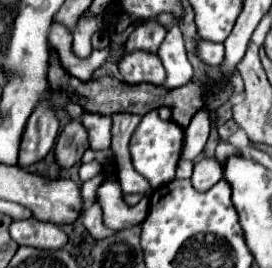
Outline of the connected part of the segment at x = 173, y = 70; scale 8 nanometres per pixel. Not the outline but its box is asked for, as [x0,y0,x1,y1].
[158,26,192,88]

